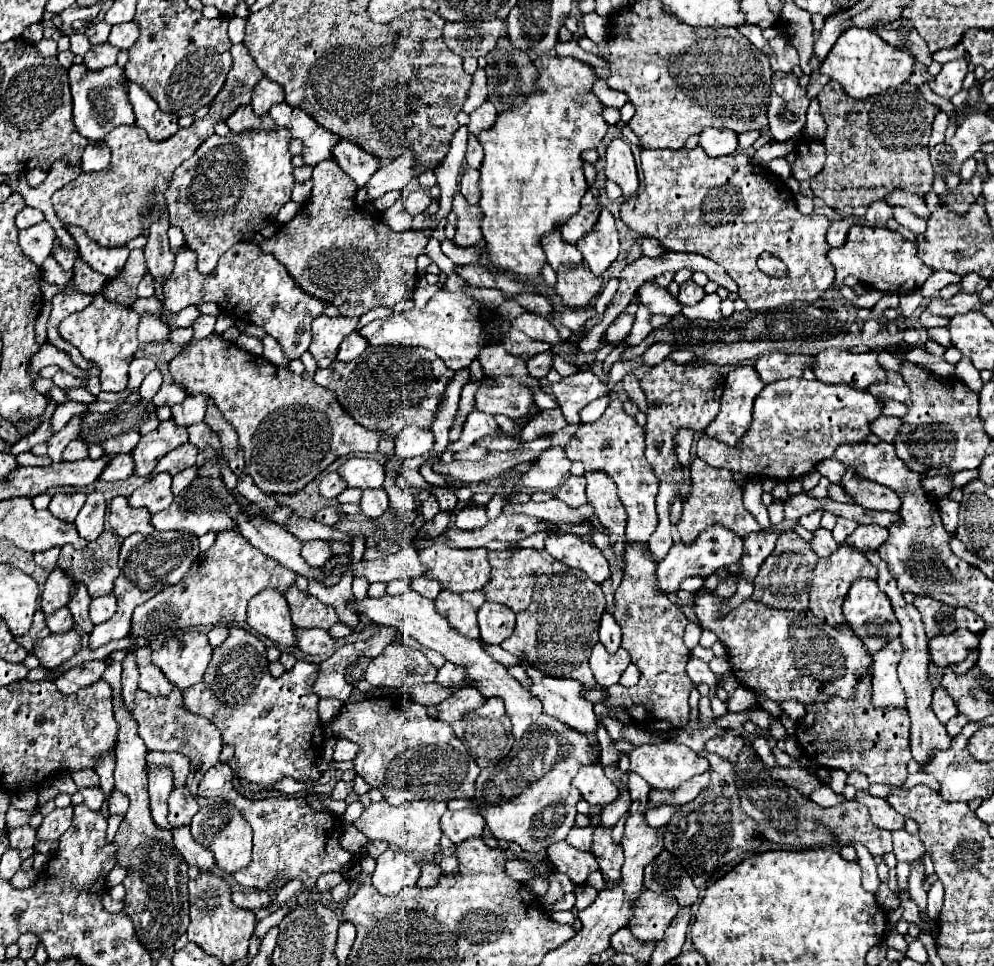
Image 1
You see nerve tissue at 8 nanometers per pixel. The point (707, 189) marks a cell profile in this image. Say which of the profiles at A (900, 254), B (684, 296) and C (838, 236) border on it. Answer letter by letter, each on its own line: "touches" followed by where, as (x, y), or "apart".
A: touches (832, 267)
B: apart
C: touches (825, 235)

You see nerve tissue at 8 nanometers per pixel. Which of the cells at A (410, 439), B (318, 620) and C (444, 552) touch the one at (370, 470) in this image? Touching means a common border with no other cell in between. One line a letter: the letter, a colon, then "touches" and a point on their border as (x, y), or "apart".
A: apart
B: apart
C: apart

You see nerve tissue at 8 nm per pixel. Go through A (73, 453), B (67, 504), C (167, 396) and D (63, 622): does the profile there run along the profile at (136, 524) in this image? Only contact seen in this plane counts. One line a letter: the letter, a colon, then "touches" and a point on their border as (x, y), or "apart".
A: apart
B: apart
C: apart
D: apart

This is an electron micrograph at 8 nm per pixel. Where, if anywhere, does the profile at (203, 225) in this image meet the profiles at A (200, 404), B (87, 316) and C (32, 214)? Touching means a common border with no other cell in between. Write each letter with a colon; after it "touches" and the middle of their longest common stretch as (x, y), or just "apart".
A: apart
B: apart
C: apart

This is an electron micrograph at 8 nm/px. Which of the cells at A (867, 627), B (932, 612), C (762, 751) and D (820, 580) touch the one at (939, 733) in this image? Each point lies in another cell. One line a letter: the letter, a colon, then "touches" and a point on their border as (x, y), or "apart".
A: touches (891, 606)
B: touches (921, 620)
C: apart
D: touches (872, 565)

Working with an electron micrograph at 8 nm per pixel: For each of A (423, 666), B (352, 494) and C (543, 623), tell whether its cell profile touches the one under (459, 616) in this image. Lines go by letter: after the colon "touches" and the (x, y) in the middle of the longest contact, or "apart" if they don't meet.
A: apart
B: apart
C: apart

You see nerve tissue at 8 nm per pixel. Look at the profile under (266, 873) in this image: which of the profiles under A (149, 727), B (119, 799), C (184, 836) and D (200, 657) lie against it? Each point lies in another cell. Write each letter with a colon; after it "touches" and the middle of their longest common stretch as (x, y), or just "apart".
A: touches (202, 776)
B: apart
C: apart
D: apart

